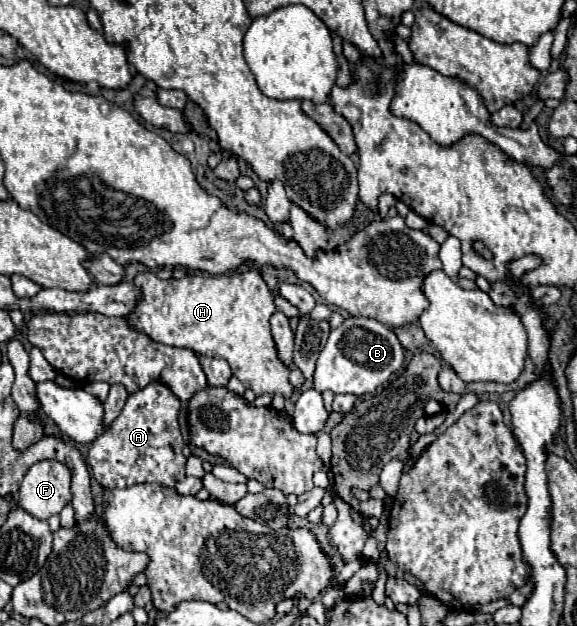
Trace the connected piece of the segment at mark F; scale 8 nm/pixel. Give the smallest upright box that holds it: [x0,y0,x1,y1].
[18,459,70,519]

